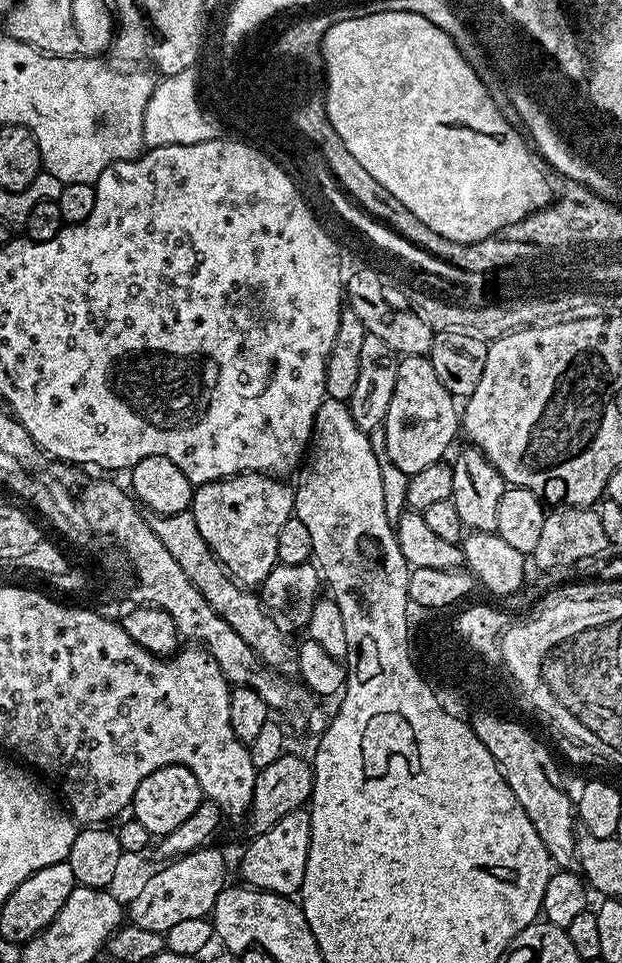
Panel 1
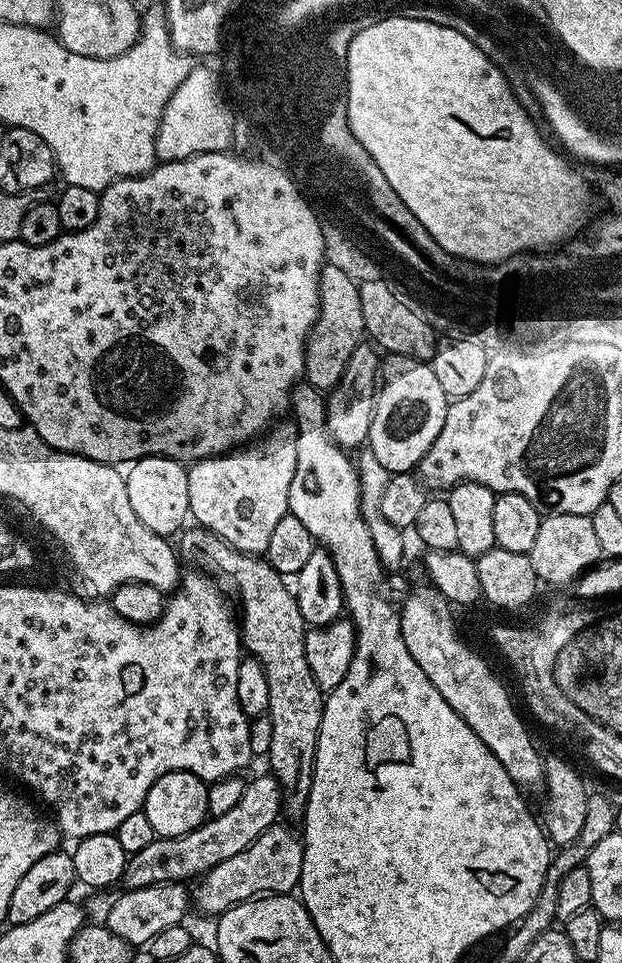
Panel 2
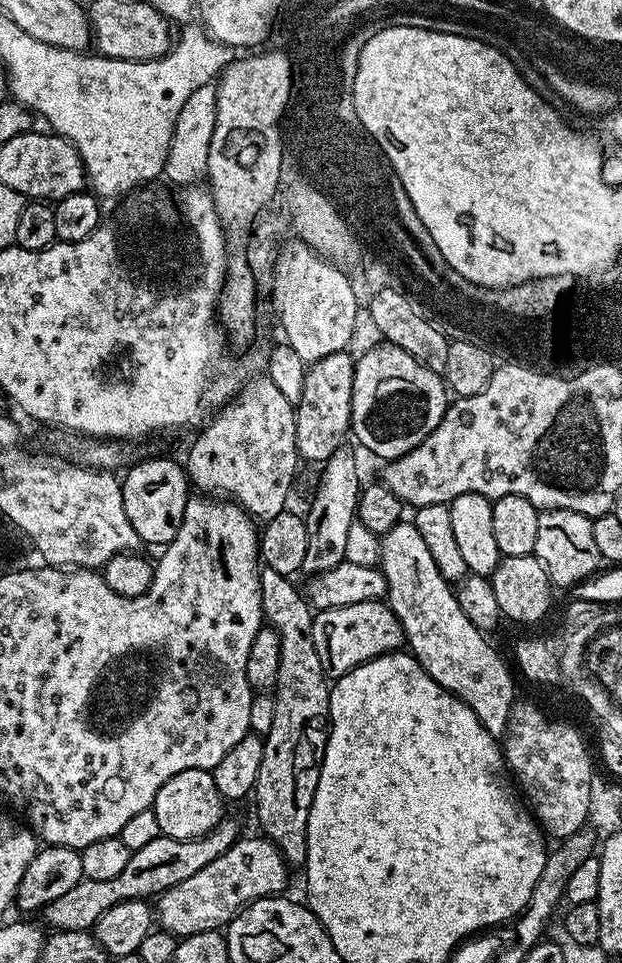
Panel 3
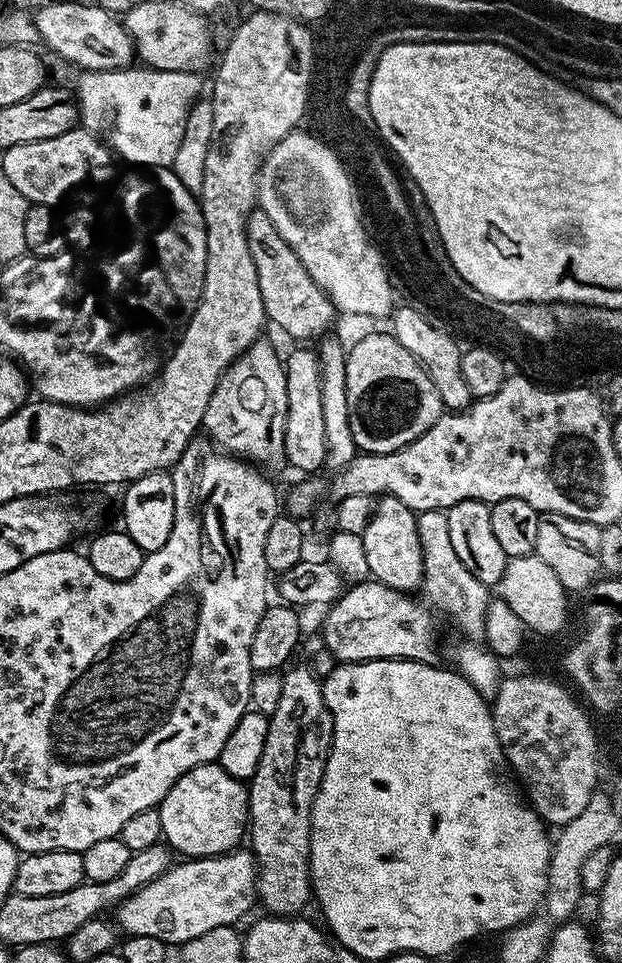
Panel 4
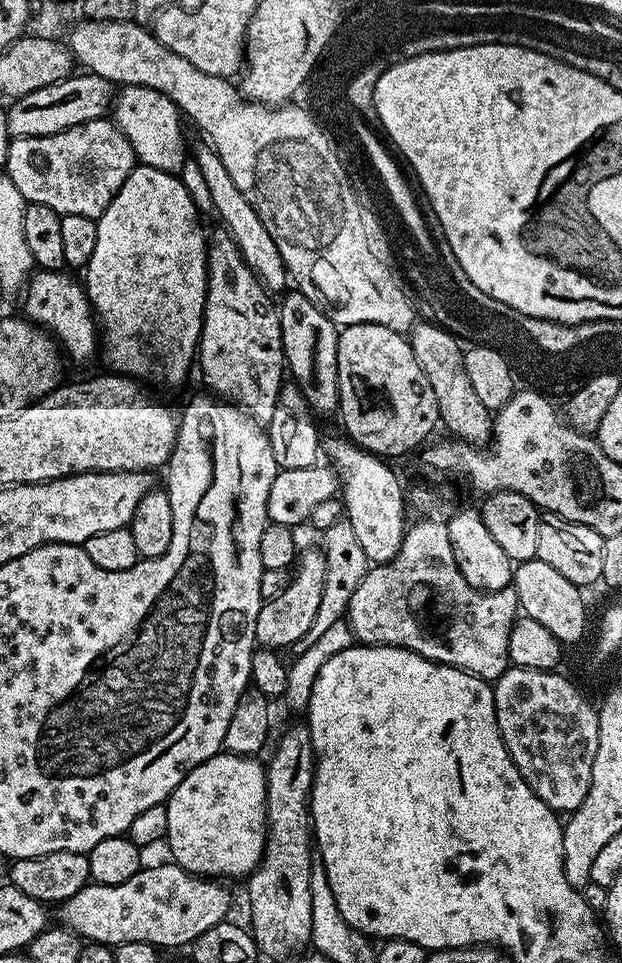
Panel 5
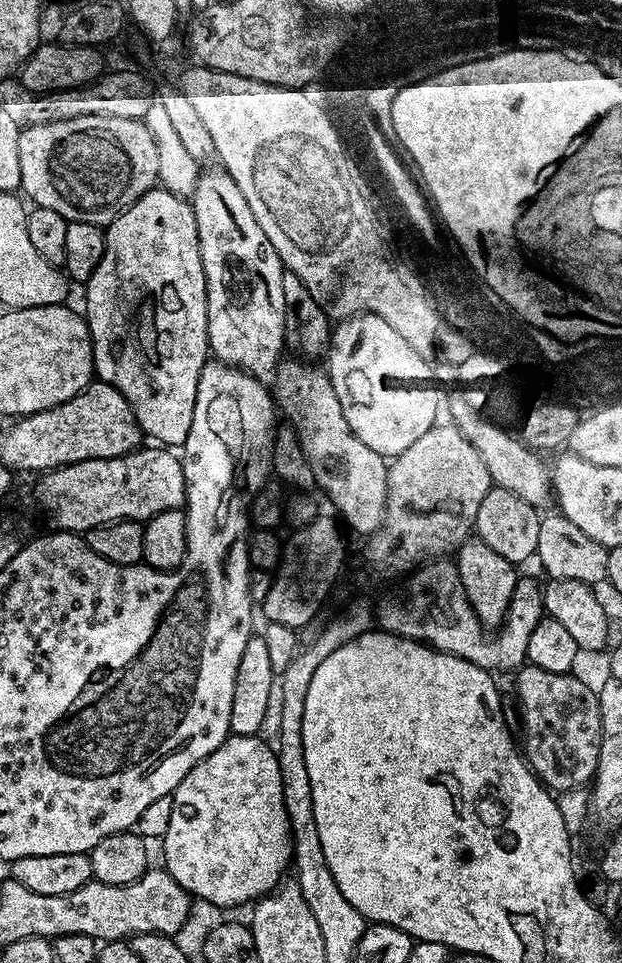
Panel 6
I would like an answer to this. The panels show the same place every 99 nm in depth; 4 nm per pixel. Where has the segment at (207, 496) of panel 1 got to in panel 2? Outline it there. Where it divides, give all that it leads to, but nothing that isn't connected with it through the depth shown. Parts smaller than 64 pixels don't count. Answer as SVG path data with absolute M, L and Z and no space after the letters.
M291 423L274 428L231 452L197 460L188 468L191 519L245 554L267 553L274 526L289 515L290 482L294 482L296 469L296 438Z

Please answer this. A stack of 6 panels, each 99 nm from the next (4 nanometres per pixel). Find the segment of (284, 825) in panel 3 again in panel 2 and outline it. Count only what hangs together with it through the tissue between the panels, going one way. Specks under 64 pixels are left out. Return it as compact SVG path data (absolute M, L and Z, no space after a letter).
M185 527L178 539L178 556L185 565L197 564L200 567L197 569L211 577L225 593L236 591L240 599L238 623L243 647L251 659L263 666L266 686L270 686L266 714L274 722L274 735L270 737L266 763L272 767L269 768L271 775L280 781L280 788L284 792L283 815L299 821L308 805L325 693L318 682L314 682L310 662L306 662L306 625L302 610L298 610L293 589L284 585L287 584L285 577L274 571L267 559L238 552L205 528Z

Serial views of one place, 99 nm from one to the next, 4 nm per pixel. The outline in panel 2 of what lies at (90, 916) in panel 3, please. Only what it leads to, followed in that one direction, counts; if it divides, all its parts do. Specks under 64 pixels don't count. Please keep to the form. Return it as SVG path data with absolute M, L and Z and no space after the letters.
M265 774L249 779L245 783L242 798L238 798L238 802L232 809L226 810L226 814L213 816L181 836L159 837L150 842L150 846L142 846L142 850L131 853L124 867L123 887L149 888L155 884L179 884L203 877L204 873L218 866L218 862L226 862L226 858L242 854L250 842L277 823L281 819L283 806L284 792L275 776Z

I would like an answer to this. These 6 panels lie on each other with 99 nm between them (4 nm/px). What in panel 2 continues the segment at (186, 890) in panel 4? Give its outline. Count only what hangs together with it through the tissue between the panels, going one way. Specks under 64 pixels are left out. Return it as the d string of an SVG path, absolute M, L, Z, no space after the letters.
M280 822L273 824L254 842L250 842L250 846L242 850L242 854L234 854L234 858L226 858L226 862L218 862L218 866L204 873L195 885L196 892L194 888L195 907L197 904L206 915L216 918L221 912L244 900L255 900L265 894L295 893L302 874L304 846L297 833L295 836L282 825Z

